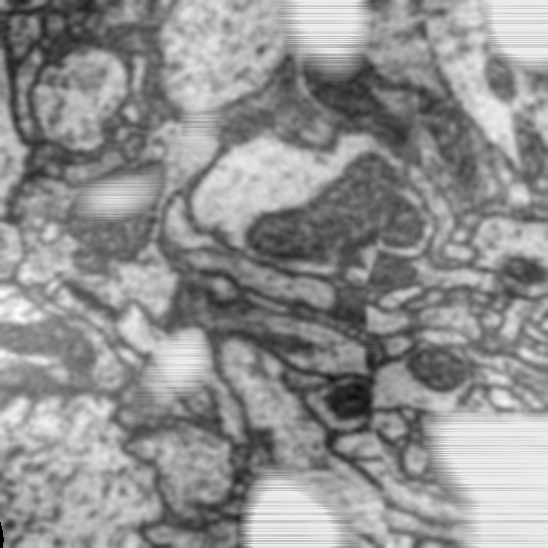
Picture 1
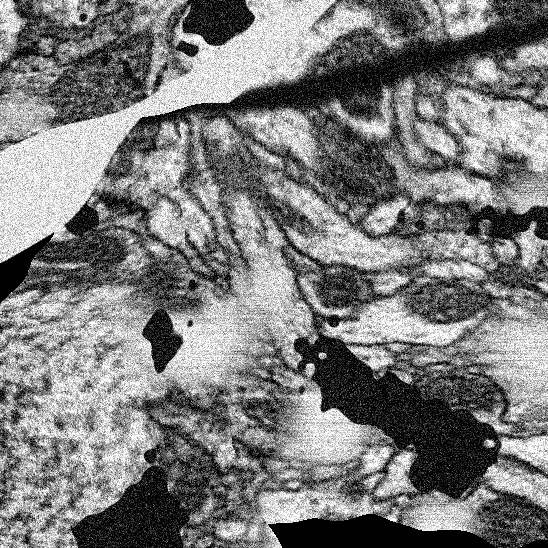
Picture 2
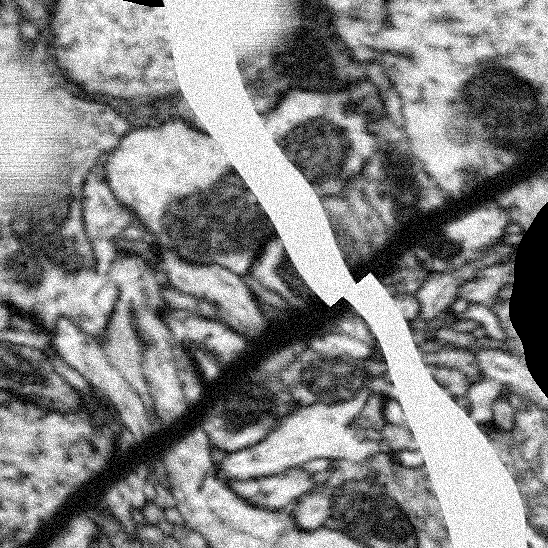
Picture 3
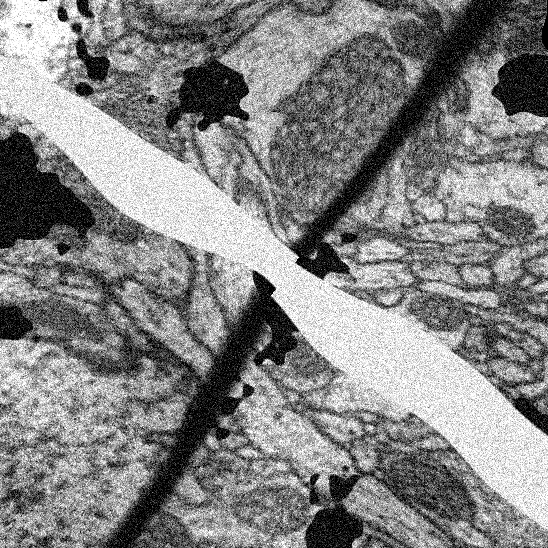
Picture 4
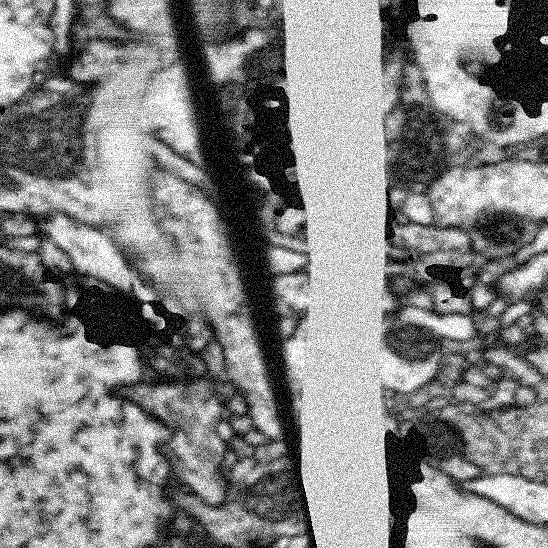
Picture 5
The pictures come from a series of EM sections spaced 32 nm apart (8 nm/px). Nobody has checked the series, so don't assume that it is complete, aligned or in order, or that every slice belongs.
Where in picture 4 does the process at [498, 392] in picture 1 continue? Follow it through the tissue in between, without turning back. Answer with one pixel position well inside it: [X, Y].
[507, 349]

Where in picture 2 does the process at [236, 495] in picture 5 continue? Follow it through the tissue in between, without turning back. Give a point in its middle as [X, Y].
[274, 423]

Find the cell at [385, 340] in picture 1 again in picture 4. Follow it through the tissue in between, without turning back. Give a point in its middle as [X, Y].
[387, 297]

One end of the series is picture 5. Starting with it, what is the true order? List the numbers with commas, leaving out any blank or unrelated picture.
5, 4, 3, 2, 1

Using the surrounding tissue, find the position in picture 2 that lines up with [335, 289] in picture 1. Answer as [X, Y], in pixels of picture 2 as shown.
[308, 123]

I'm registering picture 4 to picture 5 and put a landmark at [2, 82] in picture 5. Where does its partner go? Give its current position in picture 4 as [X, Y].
[39, 66]

